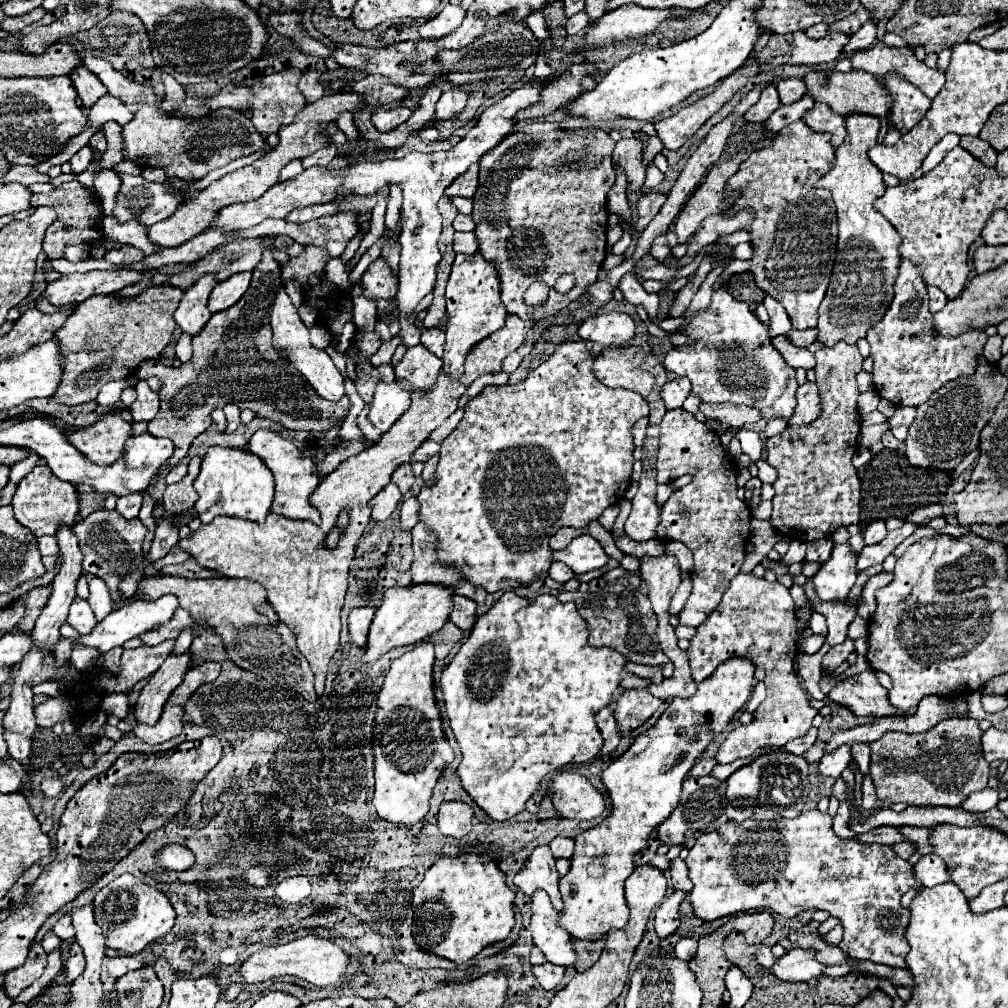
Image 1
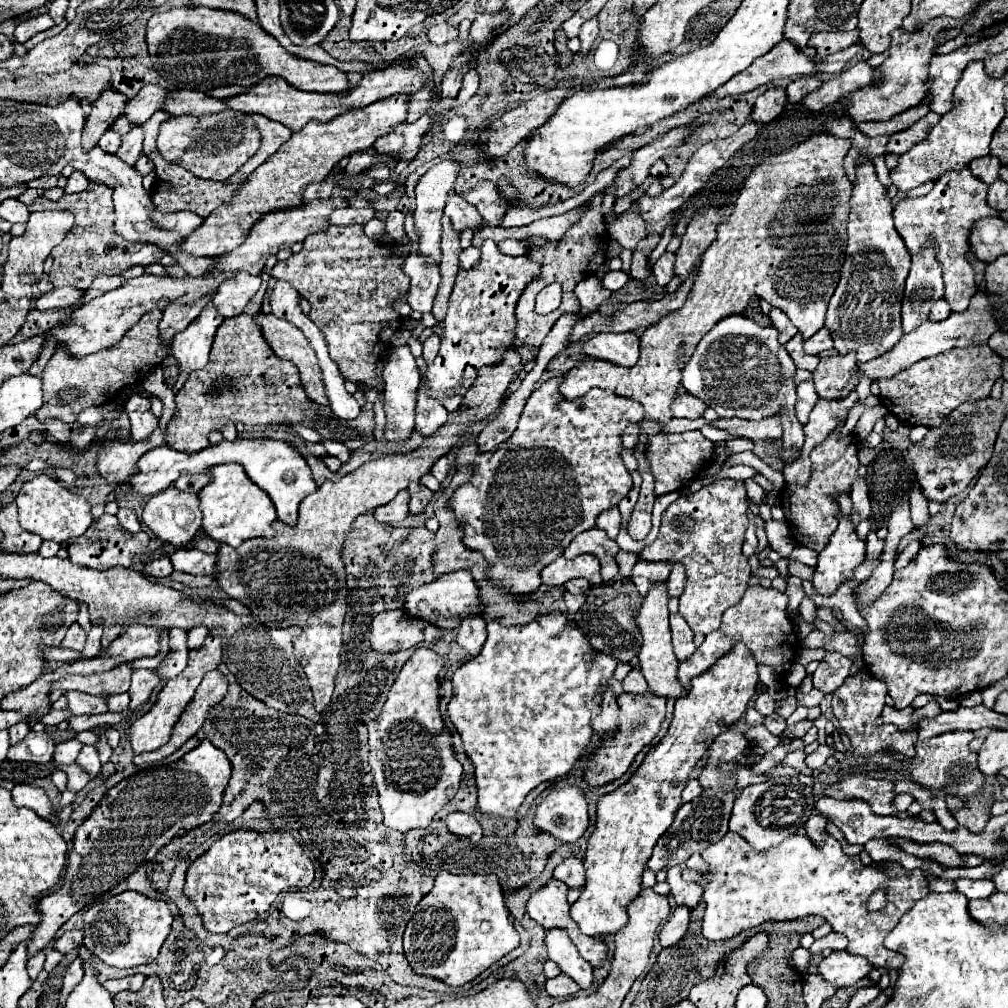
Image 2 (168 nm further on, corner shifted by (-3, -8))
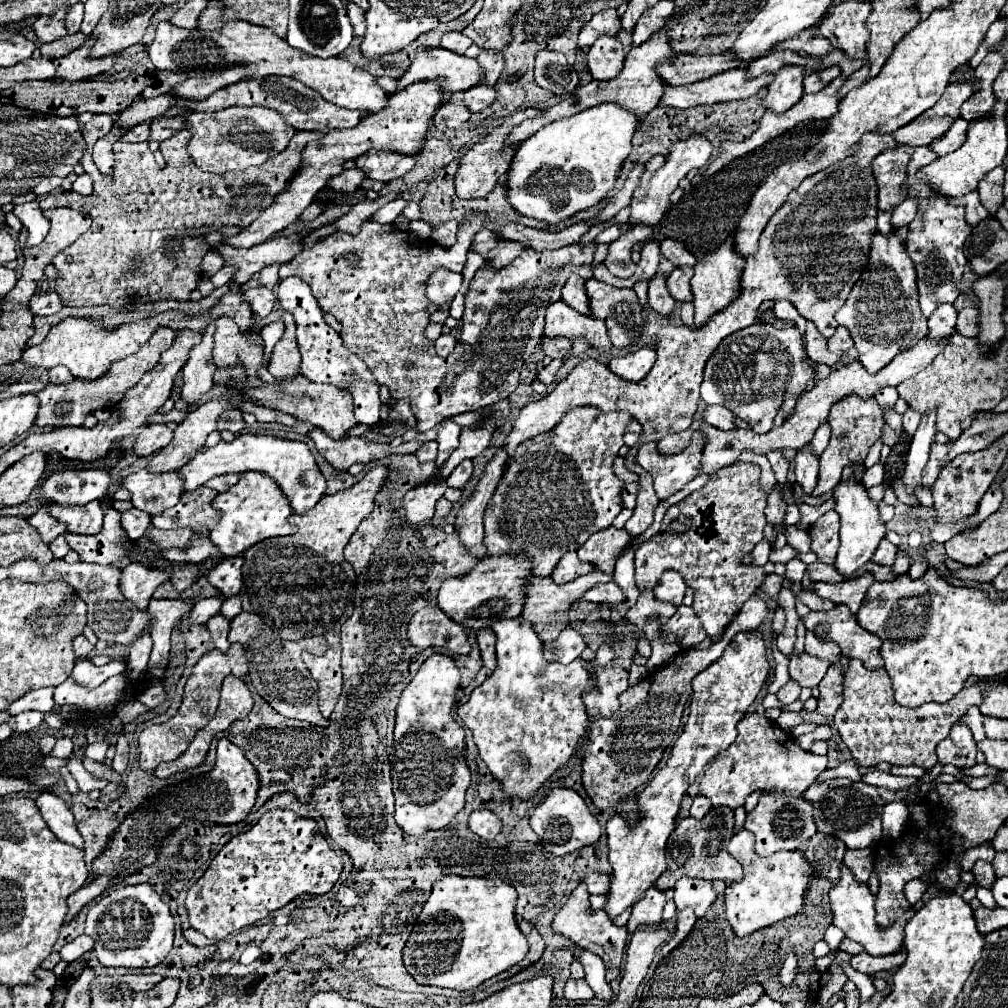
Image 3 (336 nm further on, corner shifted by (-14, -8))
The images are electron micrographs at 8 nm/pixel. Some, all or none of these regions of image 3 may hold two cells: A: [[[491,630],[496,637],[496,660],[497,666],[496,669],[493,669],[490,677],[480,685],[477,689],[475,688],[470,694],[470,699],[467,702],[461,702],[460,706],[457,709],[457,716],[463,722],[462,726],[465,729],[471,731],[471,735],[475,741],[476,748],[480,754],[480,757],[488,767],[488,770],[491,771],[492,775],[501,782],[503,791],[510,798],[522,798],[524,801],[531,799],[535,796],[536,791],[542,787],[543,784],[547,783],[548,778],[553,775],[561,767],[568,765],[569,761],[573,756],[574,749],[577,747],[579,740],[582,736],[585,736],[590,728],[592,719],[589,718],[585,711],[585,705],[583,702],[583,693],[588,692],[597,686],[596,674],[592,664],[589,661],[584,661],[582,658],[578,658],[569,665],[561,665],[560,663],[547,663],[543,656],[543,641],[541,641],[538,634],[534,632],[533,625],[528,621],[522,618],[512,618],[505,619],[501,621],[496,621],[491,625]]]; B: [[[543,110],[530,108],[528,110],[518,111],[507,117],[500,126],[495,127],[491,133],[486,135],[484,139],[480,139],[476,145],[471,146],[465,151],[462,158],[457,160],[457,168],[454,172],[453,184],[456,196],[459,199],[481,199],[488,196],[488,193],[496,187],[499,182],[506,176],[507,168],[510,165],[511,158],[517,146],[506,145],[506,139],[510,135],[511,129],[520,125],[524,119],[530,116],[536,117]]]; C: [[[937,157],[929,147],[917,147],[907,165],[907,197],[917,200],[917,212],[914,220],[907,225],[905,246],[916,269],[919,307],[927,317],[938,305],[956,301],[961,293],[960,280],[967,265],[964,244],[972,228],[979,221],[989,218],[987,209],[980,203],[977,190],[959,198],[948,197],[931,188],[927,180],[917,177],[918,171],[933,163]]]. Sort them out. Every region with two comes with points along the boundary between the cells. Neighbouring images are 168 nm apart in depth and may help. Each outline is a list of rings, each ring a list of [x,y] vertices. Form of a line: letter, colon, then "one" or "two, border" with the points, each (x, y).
A: one
B: one
C: two, border (948, 197), (947, 199), (951, 203), (960, 204), (964, 208), (965, 220), (971, 228)

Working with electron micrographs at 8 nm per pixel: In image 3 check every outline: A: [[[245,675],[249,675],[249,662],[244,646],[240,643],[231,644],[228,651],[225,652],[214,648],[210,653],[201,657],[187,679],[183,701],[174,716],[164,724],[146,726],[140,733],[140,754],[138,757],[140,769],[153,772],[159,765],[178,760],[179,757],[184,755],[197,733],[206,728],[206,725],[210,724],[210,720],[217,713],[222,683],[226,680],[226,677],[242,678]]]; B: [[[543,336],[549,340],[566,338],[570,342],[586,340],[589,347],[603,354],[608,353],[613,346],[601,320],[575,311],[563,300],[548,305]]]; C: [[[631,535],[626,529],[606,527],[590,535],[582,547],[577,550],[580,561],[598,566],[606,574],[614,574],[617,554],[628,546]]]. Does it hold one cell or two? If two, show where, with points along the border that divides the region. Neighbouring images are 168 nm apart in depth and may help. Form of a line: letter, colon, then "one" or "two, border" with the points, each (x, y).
A: one
B: one
C: one

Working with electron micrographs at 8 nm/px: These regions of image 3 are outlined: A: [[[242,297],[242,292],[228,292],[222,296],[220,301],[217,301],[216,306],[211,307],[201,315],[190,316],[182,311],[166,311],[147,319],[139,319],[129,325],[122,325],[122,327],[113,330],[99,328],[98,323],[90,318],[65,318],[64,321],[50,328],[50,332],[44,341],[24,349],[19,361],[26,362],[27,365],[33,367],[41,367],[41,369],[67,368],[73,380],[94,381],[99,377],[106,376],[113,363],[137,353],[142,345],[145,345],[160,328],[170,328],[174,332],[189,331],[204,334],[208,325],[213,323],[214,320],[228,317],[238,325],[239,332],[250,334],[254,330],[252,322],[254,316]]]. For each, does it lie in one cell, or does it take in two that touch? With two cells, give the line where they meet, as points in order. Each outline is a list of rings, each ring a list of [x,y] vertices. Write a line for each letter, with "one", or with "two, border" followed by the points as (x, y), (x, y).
A: one

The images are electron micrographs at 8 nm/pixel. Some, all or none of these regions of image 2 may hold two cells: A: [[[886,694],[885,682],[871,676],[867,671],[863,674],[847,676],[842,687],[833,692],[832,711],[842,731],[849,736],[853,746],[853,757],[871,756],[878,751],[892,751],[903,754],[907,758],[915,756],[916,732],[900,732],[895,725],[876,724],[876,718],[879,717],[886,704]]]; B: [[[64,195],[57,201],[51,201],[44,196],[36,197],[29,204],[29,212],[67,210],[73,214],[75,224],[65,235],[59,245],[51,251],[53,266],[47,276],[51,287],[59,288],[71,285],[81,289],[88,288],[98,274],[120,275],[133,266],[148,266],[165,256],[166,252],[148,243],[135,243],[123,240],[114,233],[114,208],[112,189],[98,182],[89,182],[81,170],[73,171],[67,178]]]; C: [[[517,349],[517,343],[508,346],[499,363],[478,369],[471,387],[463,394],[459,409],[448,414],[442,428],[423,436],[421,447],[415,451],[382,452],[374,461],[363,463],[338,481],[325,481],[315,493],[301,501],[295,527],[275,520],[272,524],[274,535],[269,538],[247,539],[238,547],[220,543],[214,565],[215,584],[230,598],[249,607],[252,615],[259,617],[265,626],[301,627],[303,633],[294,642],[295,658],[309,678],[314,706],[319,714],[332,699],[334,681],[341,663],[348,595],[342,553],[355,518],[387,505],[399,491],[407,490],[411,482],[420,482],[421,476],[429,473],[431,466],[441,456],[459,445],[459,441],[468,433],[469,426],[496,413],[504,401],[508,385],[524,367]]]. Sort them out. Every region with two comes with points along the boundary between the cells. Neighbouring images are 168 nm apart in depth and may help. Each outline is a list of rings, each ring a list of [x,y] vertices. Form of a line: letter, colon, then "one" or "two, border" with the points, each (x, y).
A: one
B: two, border (90, 182), (78, 192), (65, 194)
C: one

